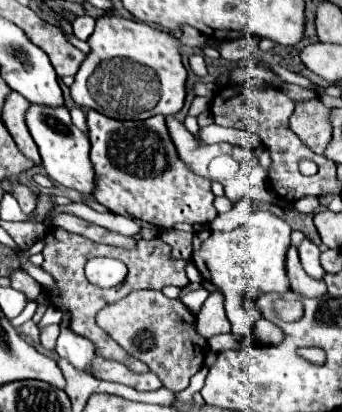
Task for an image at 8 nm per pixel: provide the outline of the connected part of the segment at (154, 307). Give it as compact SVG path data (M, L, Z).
M133 291L125 299L105 305L95 321L129 355L145 361L151 373L161 379L163 387L171 391L187 389L189 379L203 365L207 341L195 331L193 313L179 299L167 299L161 291Z

